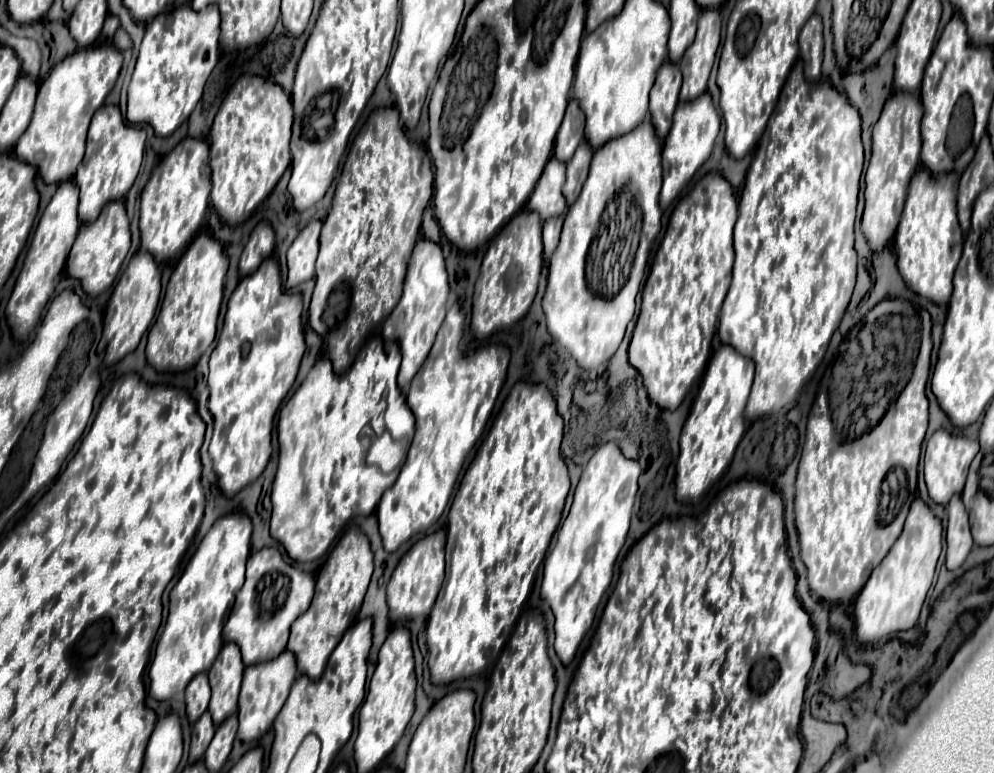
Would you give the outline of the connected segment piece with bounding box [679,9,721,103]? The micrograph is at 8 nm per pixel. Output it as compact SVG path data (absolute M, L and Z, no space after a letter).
M705 9L699 17L695 41L679 61L683 87L679 101L693 101L707 91L707 79L715 63L715 53L721 41L721 15L717 9Z

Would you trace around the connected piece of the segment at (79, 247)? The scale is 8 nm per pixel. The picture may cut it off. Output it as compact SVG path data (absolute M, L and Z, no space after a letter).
M111 201L111 205L103 209L97 221L83 225L79 229L79 235L67 259L67 275L71 279L77 279L87 295L97 297L103 291L107 291L117 279L117 273L129 253L129 247L131 247L131 233L129 233L129 219L125 213L125 205L121 201Z

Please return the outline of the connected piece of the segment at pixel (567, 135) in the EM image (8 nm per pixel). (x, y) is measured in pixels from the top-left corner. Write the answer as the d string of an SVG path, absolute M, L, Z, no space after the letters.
M571 99L569 101L569 107L567 107L567 113L565 113L565 119L561 123L561 129L557 133L557 141L555 141L555 159L567 163L575 149L579 147L579 143L583 141L583 127L585 127L585 117L583 117L583 111L579 109L577 101Z

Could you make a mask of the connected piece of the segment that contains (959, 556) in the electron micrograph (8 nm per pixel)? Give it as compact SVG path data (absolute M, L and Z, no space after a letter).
M955 495L949 501L947 515L949 515L949 525L947 525L947 569L955 571L963 565L963 561L967 559L967 555L973 547L973 537L971 537L971 531L969 531L969 515L967 515L959 495Z

